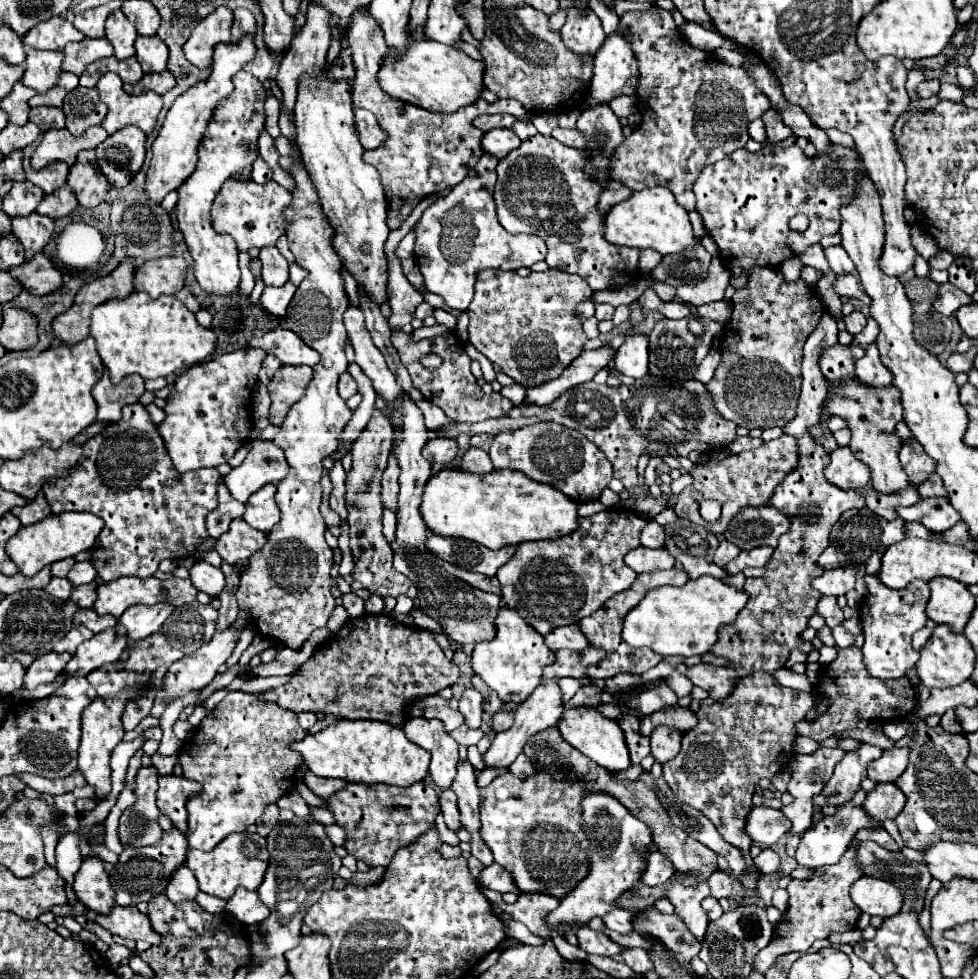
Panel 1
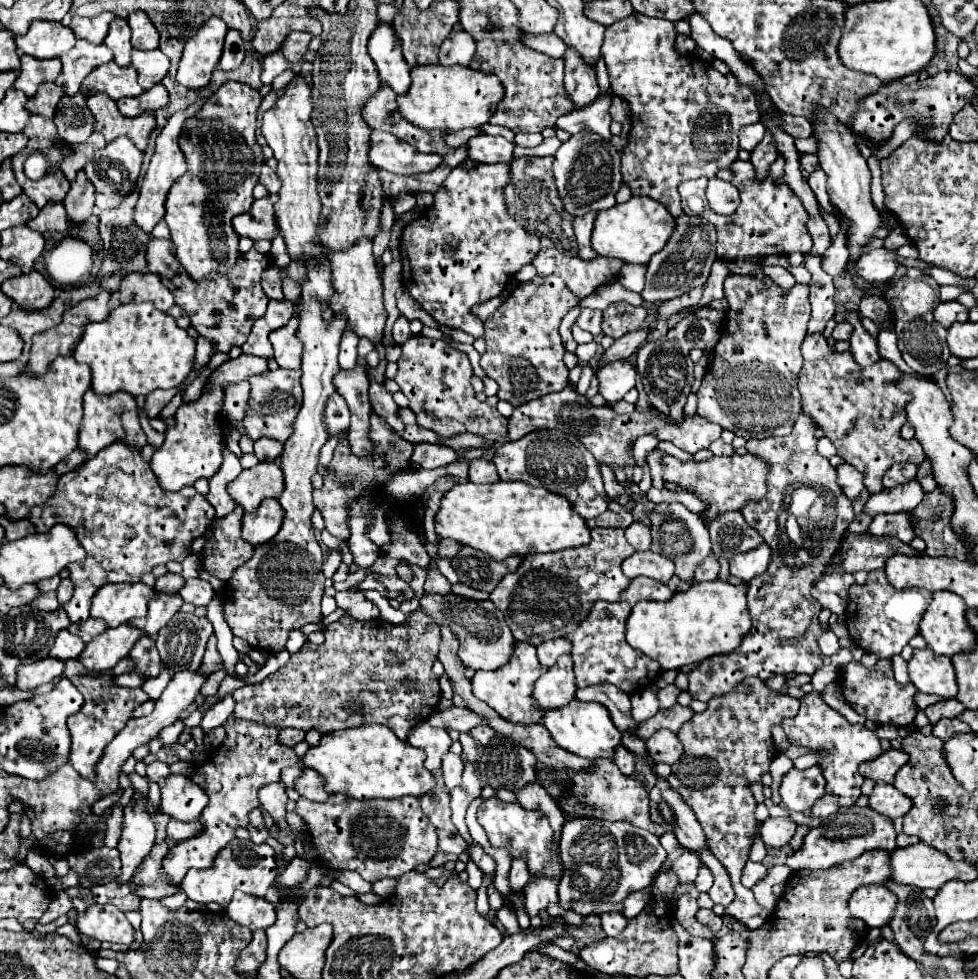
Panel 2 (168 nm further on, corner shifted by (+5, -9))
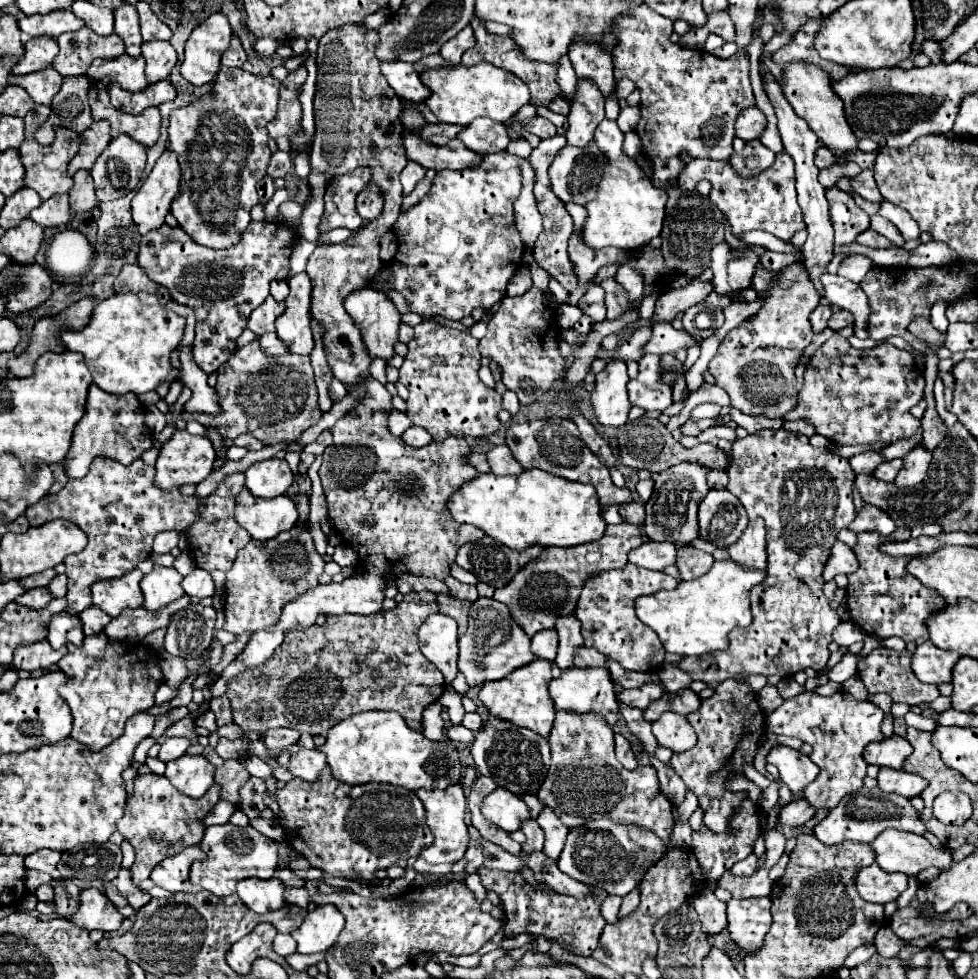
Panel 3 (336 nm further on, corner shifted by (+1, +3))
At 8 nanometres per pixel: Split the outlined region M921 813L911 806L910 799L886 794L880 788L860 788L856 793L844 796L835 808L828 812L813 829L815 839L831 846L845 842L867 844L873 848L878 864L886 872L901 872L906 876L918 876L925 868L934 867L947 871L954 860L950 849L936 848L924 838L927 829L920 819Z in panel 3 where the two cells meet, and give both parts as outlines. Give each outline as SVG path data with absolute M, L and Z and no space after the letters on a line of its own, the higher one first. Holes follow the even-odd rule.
M860 788L856 793L844 796L835 808L828 812L813 829L815 839L831 846L845 842L872 844L877 836L888 828L923 835L927 829L920 819L921 813L911 806L910 799L894 794L886 794L880 788Z
M888 828L886 831L881 832L872 844L869 844L875 852L875 864L878 864L886 872L901 872L906 876L913 877L917 877L925 868L932 866L940 871L947 871L947 869L953 867L954 860L950 849L936 848L924 837L924 835Z

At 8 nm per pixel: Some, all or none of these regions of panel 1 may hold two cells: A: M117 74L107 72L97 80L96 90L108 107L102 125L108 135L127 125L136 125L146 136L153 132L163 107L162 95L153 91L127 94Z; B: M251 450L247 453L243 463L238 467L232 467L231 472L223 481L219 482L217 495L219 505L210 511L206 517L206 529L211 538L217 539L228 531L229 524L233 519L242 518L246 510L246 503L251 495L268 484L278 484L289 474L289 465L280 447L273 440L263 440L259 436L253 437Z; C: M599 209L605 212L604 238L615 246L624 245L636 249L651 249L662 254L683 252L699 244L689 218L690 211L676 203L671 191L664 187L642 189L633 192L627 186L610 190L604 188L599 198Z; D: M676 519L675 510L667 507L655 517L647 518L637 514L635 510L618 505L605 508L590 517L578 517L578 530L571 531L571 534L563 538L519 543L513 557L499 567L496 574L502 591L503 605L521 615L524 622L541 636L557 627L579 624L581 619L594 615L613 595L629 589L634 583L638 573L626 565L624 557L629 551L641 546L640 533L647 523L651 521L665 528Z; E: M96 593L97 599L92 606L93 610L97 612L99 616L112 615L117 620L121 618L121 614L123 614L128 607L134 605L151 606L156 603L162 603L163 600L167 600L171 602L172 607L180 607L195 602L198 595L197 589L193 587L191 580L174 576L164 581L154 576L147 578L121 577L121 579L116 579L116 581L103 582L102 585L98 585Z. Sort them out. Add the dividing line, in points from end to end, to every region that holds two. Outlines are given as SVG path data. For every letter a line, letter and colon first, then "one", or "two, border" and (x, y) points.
A: one
B: two, border (223, 481), (228, 492), (245, 504)
C: two, border (634, 192), (626, 199), (615, 204), (606, 214)
D: one
E: one

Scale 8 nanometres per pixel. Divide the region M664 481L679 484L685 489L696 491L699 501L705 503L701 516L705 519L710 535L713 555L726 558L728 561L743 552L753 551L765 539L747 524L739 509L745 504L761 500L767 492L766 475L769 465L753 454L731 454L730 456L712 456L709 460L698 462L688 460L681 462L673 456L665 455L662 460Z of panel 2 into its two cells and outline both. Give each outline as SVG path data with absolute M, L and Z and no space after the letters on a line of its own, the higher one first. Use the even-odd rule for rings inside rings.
M753 454L714 455L704 462L695 462L694 460L681 462L673 456L665 455L661 462L664 466L664 472L662 472L664 481L670 481L685 489L696 491L699 501L705 503L705 509L701 512L701 516L706 522L720 512L739 511L745 507L745 504L764 498L767 492L766 475L769 465Z
M739 511L720 512L706 523L712 554L728 561L765 543L765 539L747 524Z

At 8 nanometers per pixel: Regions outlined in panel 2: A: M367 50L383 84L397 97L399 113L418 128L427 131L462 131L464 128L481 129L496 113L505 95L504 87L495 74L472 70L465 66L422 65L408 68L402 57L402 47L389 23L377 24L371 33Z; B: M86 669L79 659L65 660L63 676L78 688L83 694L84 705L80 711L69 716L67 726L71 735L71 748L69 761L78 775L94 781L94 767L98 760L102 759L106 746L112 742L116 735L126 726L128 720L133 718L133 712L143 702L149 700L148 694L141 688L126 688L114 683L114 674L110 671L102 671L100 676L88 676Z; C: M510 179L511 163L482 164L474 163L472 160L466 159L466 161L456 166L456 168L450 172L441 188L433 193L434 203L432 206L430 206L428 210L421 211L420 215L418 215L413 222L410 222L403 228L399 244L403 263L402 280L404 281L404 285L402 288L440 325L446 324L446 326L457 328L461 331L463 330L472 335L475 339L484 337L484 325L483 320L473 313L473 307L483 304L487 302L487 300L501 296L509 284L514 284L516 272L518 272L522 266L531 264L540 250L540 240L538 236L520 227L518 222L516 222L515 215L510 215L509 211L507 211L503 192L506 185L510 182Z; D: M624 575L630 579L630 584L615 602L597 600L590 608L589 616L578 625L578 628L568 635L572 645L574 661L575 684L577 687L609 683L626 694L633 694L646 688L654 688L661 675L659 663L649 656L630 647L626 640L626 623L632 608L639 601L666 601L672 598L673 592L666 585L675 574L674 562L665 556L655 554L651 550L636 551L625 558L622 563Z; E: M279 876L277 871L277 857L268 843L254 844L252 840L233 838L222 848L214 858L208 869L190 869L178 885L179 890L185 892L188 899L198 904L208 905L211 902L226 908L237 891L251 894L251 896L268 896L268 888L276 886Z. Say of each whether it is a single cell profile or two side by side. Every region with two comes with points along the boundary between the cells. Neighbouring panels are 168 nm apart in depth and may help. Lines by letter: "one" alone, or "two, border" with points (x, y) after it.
A: two, border (411, 69), (409, 72), (410, 84), (408, 89), (401, 95), (396, 96)
B: one
C: one
D: two, border (631, 578), (637, 575), (645, 575), (662, 581), (665, 584)
E: one

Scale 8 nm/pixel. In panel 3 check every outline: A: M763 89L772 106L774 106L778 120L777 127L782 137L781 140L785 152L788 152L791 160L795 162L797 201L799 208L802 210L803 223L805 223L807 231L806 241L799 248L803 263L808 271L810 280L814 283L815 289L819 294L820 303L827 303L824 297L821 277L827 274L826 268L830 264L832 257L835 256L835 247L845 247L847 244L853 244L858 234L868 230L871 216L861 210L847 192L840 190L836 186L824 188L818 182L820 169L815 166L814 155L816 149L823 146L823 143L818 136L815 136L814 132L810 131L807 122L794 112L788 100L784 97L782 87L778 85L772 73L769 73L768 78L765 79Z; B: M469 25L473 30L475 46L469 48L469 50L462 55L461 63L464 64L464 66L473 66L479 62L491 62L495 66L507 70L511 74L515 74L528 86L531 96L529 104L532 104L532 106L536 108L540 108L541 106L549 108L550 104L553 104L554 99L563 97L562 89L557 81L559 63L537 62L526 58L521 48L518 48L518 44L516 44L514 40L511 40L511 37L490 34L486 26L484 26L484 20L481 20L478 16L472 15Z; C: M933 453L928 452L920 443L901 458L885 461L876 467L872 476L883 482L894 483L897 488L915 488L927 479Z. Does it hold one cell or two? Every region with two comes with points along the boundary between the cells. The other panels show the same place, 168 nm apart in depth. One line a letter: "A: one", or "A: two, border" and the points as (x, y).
A: two, border (825, 188), (824, 194), (828, 203), (834, 247)
B: one
C: two, border (902, 456), (902, 465), (894, 476), (893, 482)

